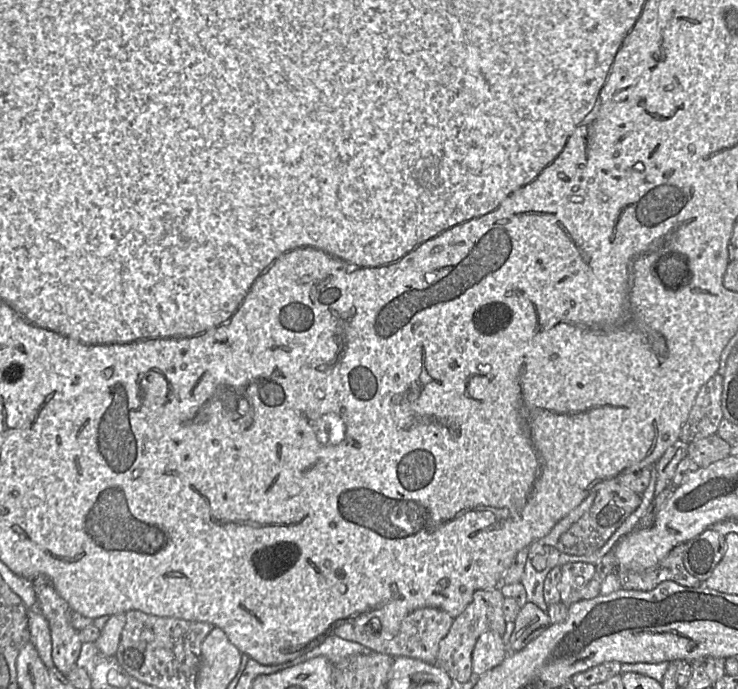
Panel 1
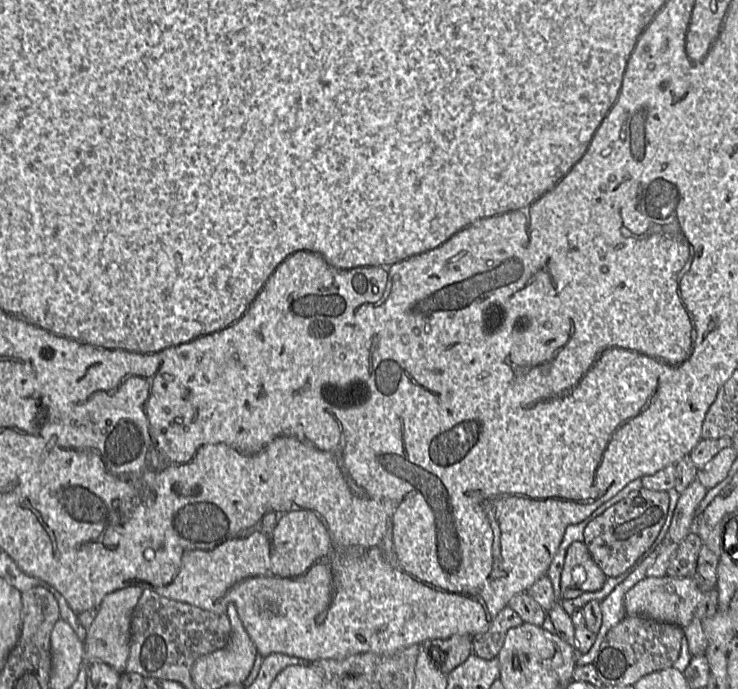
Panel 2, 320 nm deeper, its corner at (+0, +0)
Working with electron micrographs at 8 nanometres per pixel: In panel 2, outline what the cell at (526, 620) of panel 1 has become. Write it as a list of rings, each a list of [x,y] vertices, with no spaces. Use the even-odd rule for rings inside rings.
[[[573,542],[567,549],[561,573],[561,599],[600,590],[607,576],[595,563],[584,542]]]

